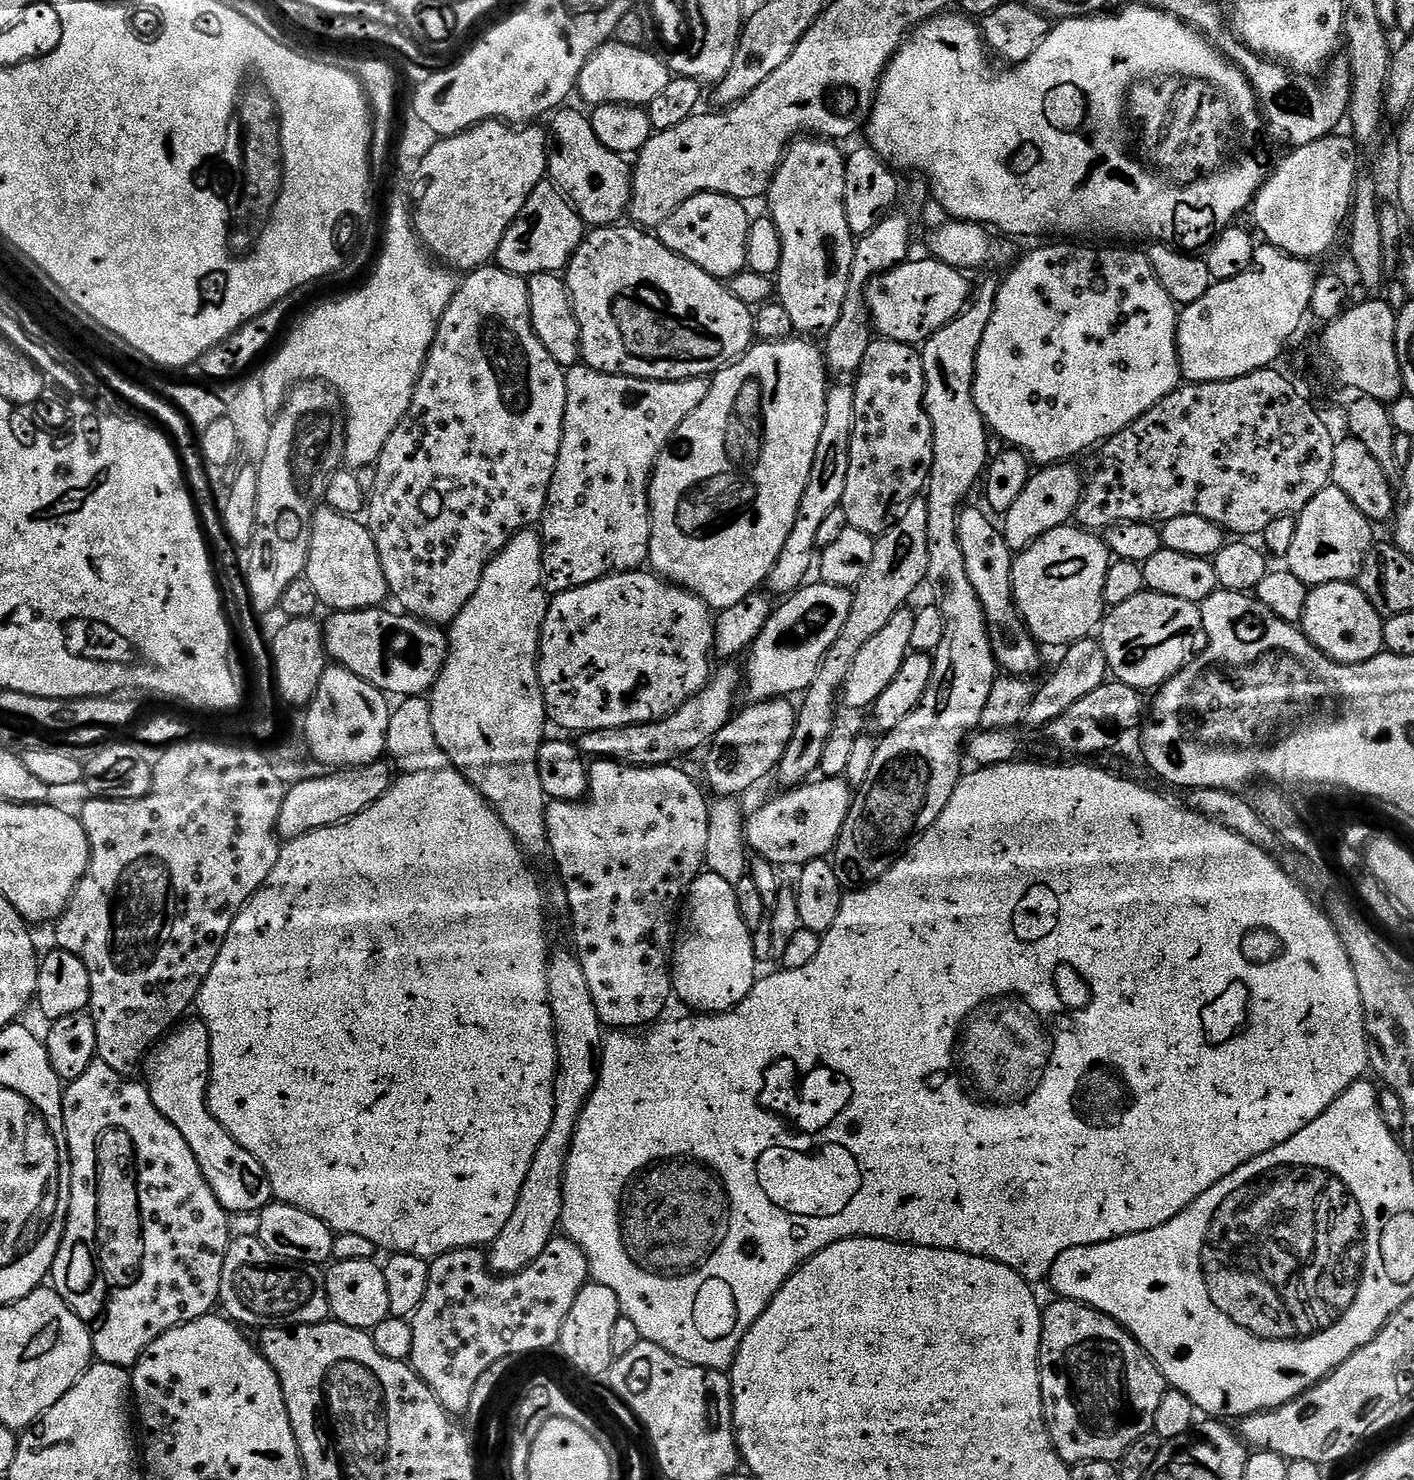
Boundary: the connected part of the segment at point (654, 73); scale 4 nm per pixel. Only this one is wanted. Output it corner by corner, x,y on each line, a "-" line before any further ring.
609,42
603,44
597,52
582,66
582,74
580,75
580,83
578,85
578,96
588,103
588,106
597,104
635,104
637,106
647,106
651,104
654,98
658,98
658,94
662,94
662,90
666,90
670,79
670,71
663,59
659,55
657,57
652,52
647,52
647,47
626,46
625,44
617,44

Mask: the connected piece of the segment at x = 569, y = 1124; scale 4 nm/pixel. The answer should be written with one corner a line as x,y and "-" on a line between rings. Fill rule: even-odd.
560,948
551,953
548,961
548,1005
552,1011
552,1021
556,1027
556,1085
554,1086
554,1118
550,1122
550,1130
546,1130
546,1138
542,1138
542,1146
538,1146
538,1154
534,1154
534,1162
530,1162
530,1174
526,1174
526,1182
522,1182
522,1190
518,1194
518,1206
514,1206
514,1214
510,1214
510,1222
502,1226
502,1234
492,1241
487,1253
488,1267
497,1276
513,1276
515,1272
526,1270
546,1250
546,1246
557,1235
556,1227
560,1224
560,1216
564,1210
564,1167
568,1165
568,1155
572,1152
572,1139
580,1116
584,1112
586,1102
592,1097
596,1088
596,1078
602,1059
602,1045
606,1040
606,1032
598,1018
598,1010
594,1006
594,998
590,994
590,985
586,982
586,974
582,974
580,959
575,951

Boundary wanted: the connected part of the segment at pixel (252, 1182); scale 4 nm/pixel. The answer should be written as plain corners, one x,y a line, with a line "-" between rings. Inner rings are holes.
198,1016
177,1023
148,1053
142,1080
151,1101
190,1146
207,1184
230,1214
259,1213
273,1201
273,1186
265,1167
233,1138
209,1110
208,1086
212,1069
209,1028

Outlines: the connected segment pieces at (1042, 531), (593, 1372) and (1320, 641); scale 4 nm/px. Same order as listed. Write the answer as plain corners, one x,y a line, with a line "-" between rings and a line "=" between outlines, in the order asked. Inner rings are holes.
1072,462
1050,464
1029,475
1022,494
1018,494
1014,506
1002,516
1004,540
1013,553
1023,552
1032,541
1042,538
1050,530
1065,527
1075,517
1085,481
1082,476
1080,480
1080,472
1074,465
=
589,1282
574,1298
574,1306
570,1314
566,1314
566,1322
562,1322
562,1334
558,1352
561,1352
584,1376
607,1377
614,1363
613,1327
621,1316
618,1294
610,1290
610,1286
602,1286
=
1334,582
1333,584
1317,584
1309,591
1304,613
1299,622
1304,636
1322,654
1339,664
1365,664
1370,658
1384,652
1384,620
1380,612
1370,606
1370,598
1362,594
1362,590
1352,582

